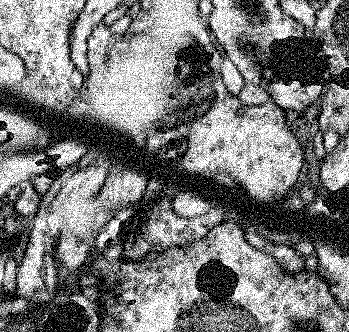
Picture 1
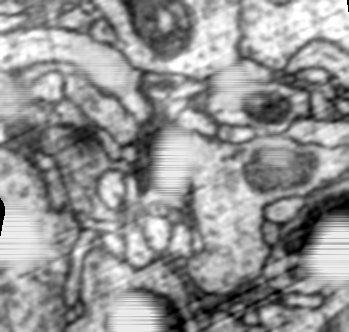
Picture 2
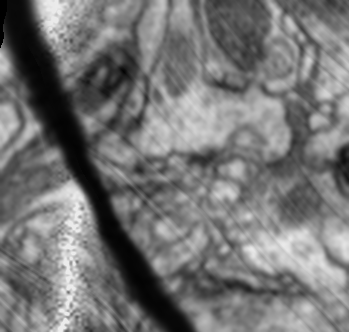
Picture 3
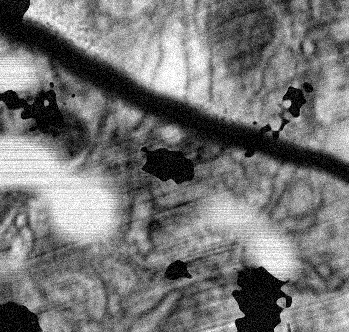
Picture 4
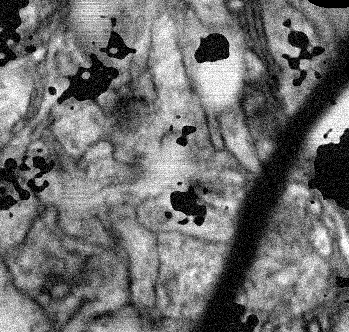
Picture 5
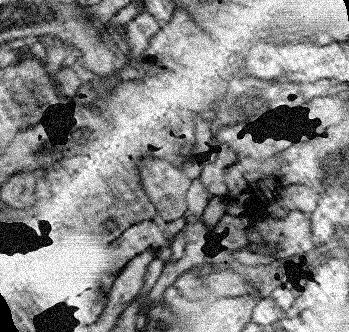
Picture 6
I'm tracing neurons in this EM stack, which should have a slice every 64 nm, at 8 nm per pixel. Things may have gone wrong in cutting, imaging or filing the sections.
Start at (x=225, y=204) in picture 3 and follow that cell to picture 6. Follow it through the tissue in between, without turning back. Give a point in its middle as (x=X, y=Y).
(x=141, y=237)

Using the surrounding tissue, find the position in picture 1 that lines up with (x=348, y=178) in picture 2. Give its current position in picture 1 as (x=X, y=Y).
(x=209, y=14)

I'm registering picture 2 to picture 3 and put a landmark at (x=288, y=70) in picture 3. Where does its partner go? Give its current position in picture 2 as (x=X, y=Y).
(x=289, y=282)

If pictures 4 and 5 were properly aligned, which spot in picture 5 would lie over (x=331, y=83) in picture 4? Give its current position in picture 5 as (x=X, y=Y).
(x=14, y=83)

